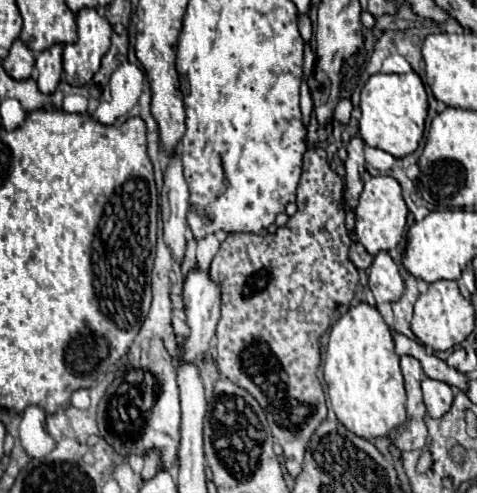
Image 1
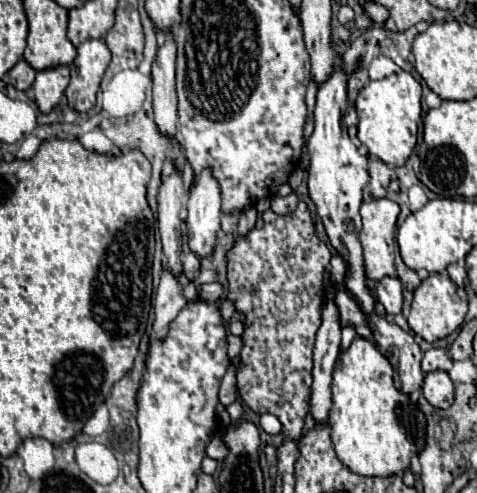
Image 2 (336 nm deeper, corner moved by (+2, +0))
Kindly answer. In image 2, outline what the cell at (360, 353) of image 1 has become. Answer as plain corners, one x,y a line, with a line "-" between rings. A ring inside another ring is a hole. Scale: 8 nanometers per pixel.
356,337
352,347
340,353
332,379
332,409
330,431
336,455
344,467
362,477
390,477
404,475
410,467
410,459
424,449
422,441
416,441
416,429
412,431
410,399
406,393
394,387
394,371
388,359
380,355
374,343

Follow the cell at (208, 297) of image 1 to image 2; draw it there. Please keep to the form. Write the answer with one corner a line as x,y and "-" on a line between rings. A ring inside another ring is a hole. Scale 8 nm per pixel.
204,169
192,183
188,193
188,243
190,249
204,259
214,251
216,233
220,229
220,185
210,169

